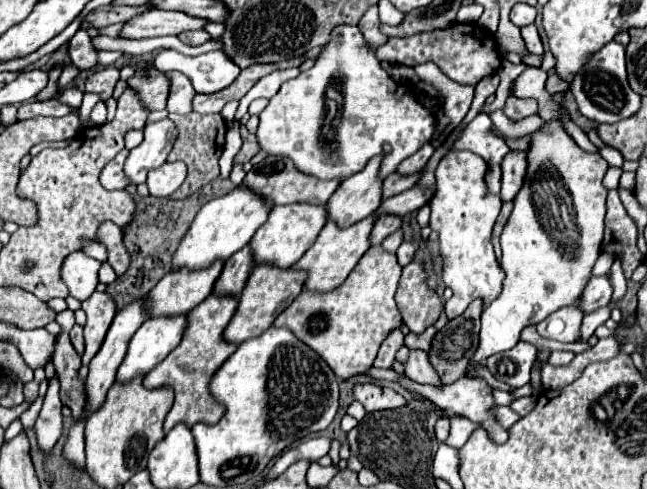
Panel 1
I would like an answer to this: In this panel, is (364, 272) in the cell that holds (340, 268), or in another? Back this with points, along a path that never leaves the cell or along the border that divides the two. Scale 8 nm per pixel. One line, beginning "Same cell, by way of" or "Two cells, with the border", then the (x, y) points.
Two cells, with the border (304, 290), (310, 291), (312, 294), (334, 291), (343, 281), (347, 280), (349, 273), (351, 273), (355, 265), (370, 248)

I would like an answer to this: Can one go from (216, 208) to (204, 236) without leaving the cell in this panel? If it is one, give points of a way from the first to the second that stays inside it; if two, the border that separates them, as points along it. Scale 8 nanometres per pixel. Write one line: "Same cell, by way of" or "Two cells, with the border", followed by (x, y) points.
Same cell, by way of (202, 222)

